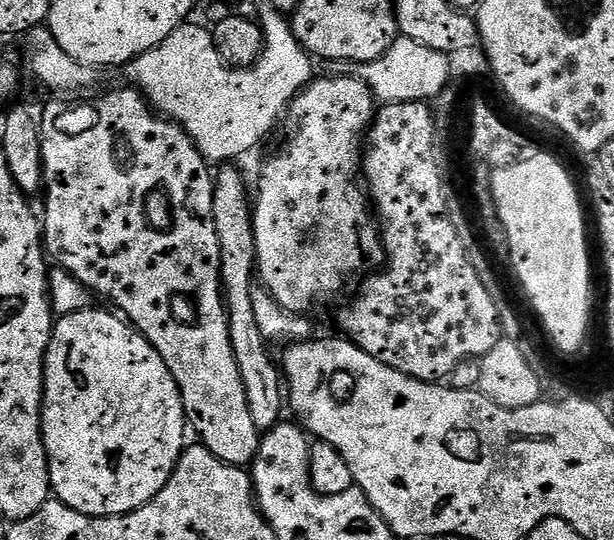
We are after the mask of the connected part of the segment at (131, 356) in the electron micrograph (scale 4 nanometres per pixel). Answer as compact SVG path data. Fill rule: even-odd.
M90 309L60 316L45 354L41 436L49 459L49 486L56 502L88 515L126 515L147 505L167 485L187 446L183 397L167 361L132 323L109 311Z

